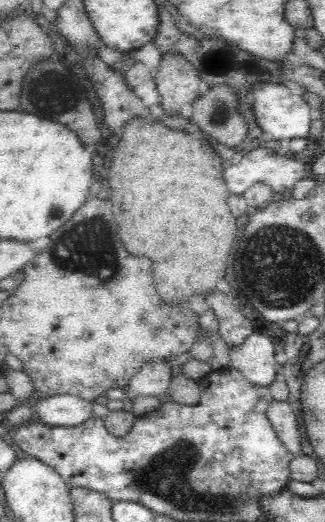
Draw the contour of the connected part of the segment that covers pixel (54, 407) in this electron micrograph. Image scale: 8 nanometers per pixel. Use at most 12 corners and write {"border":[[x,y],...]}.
{"border":[[71,394],[42,396],[35,419],[75,427],[94,417],[91,401]]}

